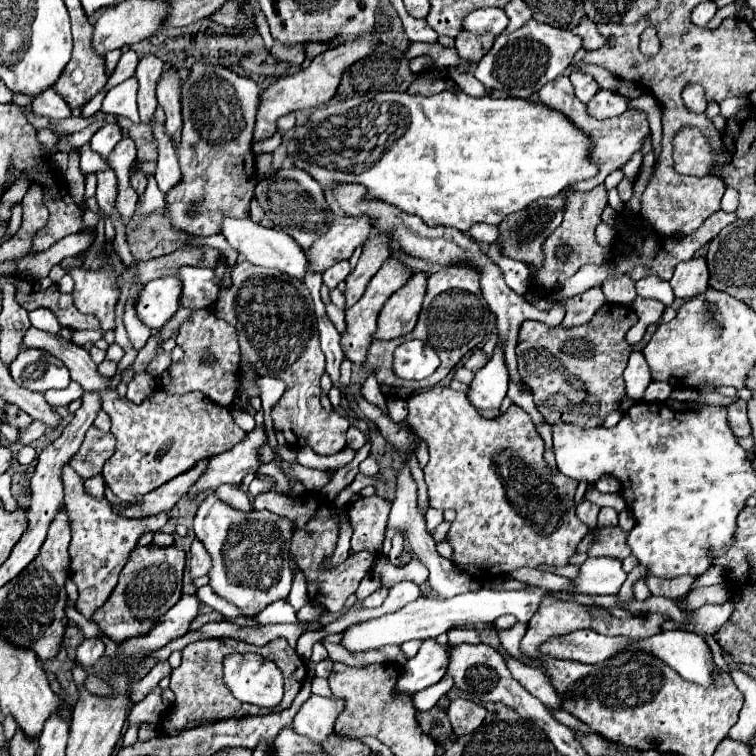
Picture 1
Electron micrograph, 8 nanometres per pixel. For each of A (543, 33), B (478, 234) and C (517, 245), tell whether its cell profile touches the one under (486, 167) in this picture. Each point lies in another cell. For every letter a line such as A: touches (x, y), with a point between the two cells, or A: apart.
A: touches (520, 97)
B: touches (480, 223)
C: touches (529, 204)

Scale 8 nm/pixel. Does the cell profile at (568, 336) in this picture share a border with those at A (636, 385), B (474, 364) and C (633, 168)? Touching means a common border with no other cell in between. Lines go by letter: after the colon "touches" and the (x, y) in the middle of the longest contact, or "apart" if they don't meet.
A: touches (625, 368)
B: apart
C: apart

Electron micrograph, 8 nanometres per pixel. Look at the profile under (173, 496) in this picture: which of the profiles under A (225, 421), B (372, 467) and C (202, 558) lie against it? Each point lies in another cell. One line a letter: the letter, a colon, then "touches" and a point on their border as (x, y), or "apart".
A: touches (165, 482)
B: apart
C: apart

